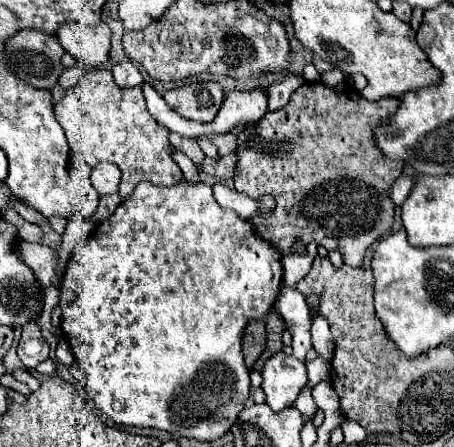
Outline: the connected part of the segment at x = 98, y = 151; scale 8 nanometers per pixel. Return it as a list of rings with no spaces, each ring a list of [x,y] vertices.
[[[87,67],[81,81],[67,89],[63,99],[55,105],[55,117],[65,131],[71,151],[79,153],[89,167],[111,161],[121,169],[121,199],[127,199],[141,181],[171,185],[183,177],[171,157],[169,131],[149,115],[141,87],[119,87],[109,69]]]

